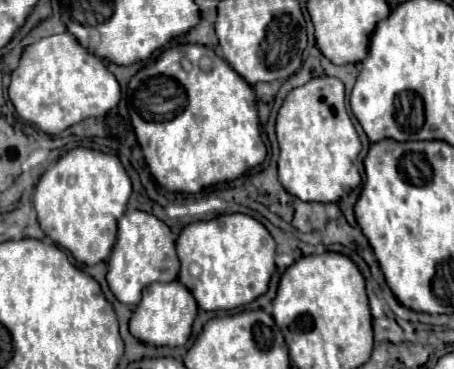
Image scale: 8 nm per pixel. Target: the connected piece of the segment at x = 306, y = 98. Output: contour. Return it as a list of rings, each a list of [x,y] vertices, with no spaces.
[[[322,76],[294,88],[278,110],[276,134],[280,144],[278,174],[288,194],[304,202],[338,202],[360,186],[356,166],[360,138],[346,112],[344,84],[338,78]]]

